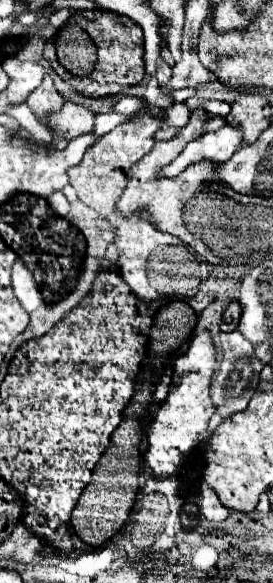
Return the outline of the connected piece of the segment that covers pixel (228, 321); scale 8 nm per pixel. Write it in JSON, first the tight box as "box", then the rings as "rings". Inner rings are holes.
{"box":[220,301,240,331],"rings":[[[232,301],[232,303],[228,305],[228,309],[224,311],[224,315],[222,315],[220,329],[222,329],[222,331],[234,331],[236,325],[238,325],[238,317],[240,317],[240,305]]]}

